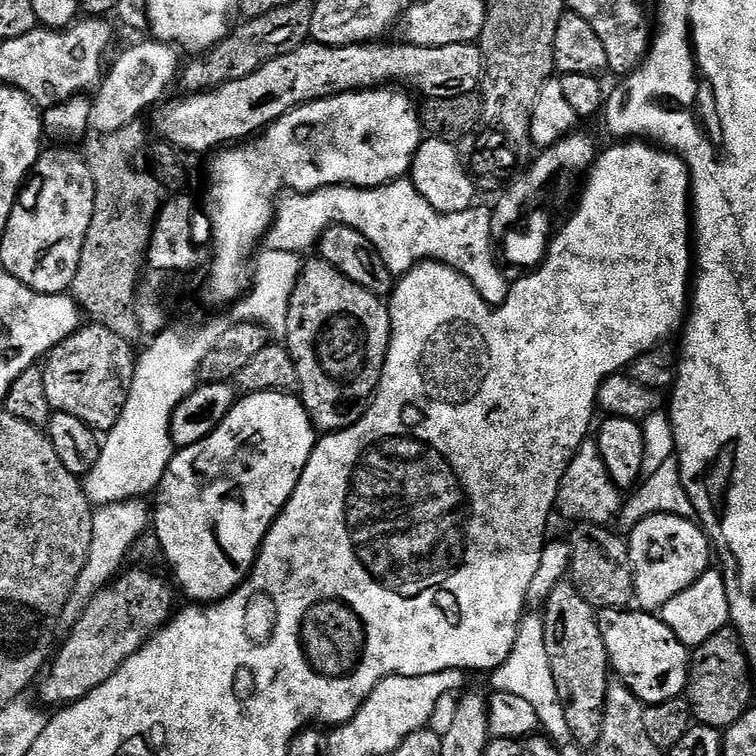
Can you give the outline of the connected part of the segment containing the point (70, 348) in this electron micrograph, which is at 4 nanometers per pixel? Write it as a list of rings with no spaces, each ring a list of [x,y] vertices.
[[[94,323],[81,326],[73,336],[67,336],[48,353],[42,364],[50,407],[57,412],[74,414],[74,418],[86,422],[93,430],[112,429],[123,412],[128,387],[135,373],[137,357],[128,343],[117,332]]]

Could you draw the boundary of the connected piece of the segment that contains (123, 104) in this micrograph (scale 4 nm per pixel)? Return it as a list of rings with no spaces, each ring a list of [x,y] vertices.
[[[148,38],[145,44],[136,44],[133,48],[126,49],[113,64],[111,61],[98,85],[98,91],[90,100],[91,127],[96,130],[111,130],[137,123],[141,119],[140,114],[174,84],[182,68],[179,54],[181,55],[173,45]]]

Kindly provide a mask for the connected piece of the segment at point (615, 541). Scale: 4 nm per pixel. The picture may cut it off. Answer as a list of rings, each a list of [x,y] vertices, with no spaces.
[[[591,522],[577,523],[577,532],[566,540],[569,554],[567,579],[578,590],[578,594],[593,609],[627,609],[633,603],[632,571],[628,569],[628,549],[607,527]]]

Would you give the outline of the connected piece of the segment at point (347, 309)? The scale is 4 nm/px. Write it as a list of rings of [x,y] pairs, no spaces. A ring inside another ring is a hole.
[[[315,263],[303,265],[289,298],[286,347],[293,356],[298,395],[308,411],[308,417],[317,429],[335,430],[347,428],[357,411],[356,404],[363,405],[375,393],[377,381],[373,378],[379,377],[384,368],[384,358],[392,337],[392,323],[388,305],[381,297],[350,282],[350,278],[343,276],[337,268],[323,268],[321,263]]]

